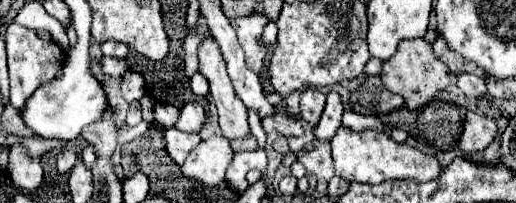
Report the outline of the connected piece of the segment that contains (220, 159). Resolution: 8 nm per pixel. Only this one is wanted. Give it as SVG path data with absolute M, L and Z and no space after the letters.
M211 136L201 140L187 156L181 172L185 178L193 178L207 186L217 186L225 178L225 170L231 164L233 148L227 138Z

